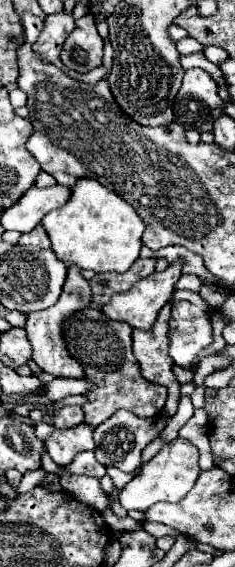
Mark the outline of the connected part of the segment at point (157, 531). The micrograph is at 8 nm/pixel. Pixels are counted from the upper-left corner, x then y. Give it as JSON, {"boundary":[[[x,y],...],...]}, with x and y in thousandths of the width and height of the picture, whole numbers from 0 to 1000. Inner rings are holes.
{"boundary":[[[609,921],[609,935],[626,935],[660,949],[685,949],[685,945],[753,945],[762,942],[745,931],[719,931],[719,928],[677,924],[677,921]]]}

